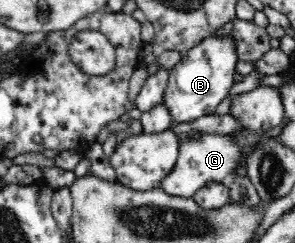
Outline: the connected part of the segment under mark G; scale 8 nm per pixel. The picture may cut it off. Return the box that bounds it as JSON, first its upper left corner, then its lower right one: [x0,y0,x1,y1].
[162,135,240,197]

